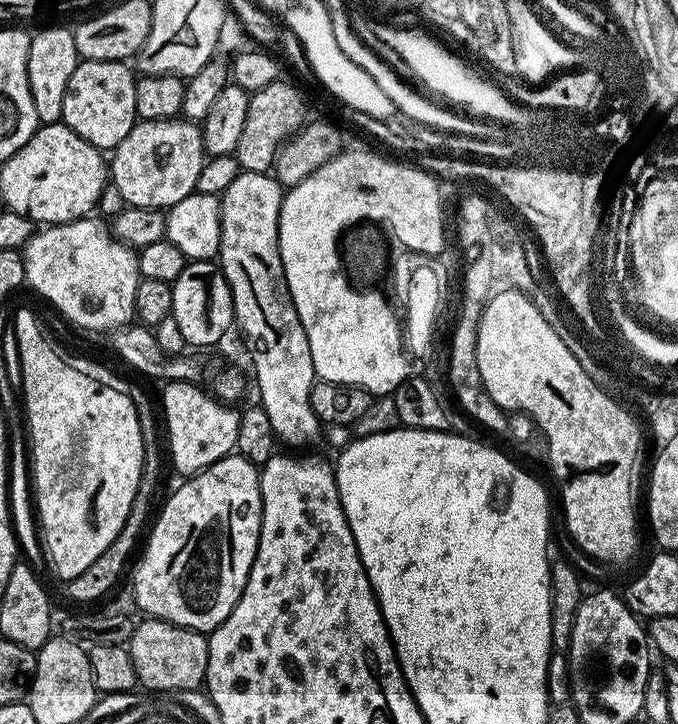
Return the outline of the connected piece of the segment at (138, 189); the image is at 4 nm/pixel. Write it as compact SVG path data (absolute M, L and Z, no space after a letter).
M183 118L140 120L111 153L110 182L118 190L125 205L167 210L196 191L198 174L202 174L205 159L204 134L199 123Z

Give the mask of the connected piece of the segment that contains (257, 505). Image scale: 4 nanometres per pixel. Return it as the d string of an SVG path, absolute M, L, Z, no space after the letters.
M229 454L221 458L218 462L214 462L210 467L204 468L201 472L189 475L188 480L168 501L164 504L164 509L160 512L160 517L151 525L150 531L146 536L146 543L143 545L142 551L139 553L140 565L136 568L136 573L132 576L132 588L136 591L136 604L149 617L157 620L167 620L169 624L176 624L179 628L192 628L195 632L203 632L210 634L220 623L230 614L230 610L234 610L234 606L238 602L238 598L242 594L242 590L248 581L250 570L254 566L254 558L258 550L258 542L260 541L260 523L262 522L262 494L260 493L260 473L257 465L239 454Z

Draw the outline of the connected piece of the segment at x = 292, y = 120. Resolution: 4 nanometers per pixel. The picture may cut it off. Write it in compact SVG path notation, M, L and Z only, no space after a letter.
M276 79L248 97L246 123L234 153L237 165L245 172L268 172L275 165L277 148L305 123L304 100L299 90L283 82L283 79Z

